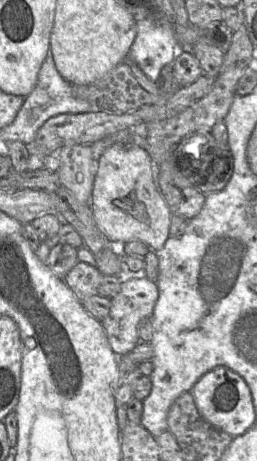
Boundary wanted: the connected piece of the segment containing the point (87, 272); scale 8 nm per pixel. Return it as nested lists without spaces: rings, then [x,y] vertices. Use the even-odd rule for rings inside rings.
[[[78,260],[66,274],[64,281],[75,297],[83,302],[87,297],[98,294],[101,277],[102,274],[96,267]]]

